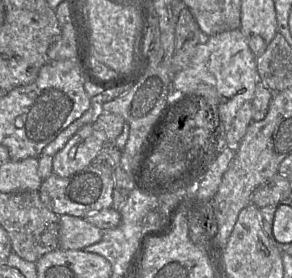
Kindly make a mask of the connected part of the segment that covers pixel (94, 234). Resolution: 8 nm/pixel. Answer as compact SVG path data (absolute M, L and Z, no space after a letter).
M59 216L59 248L82 250L102 239L103 230L90 224L85 218Z

